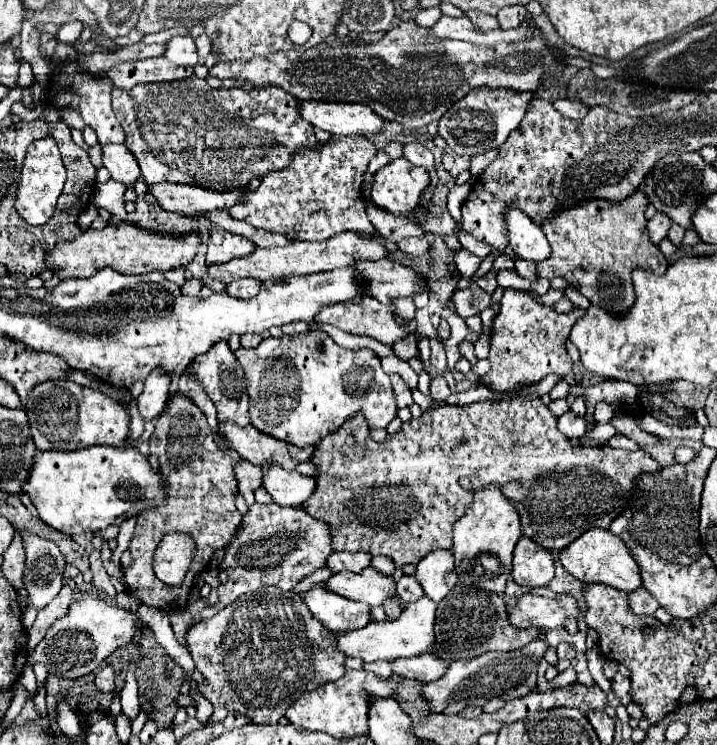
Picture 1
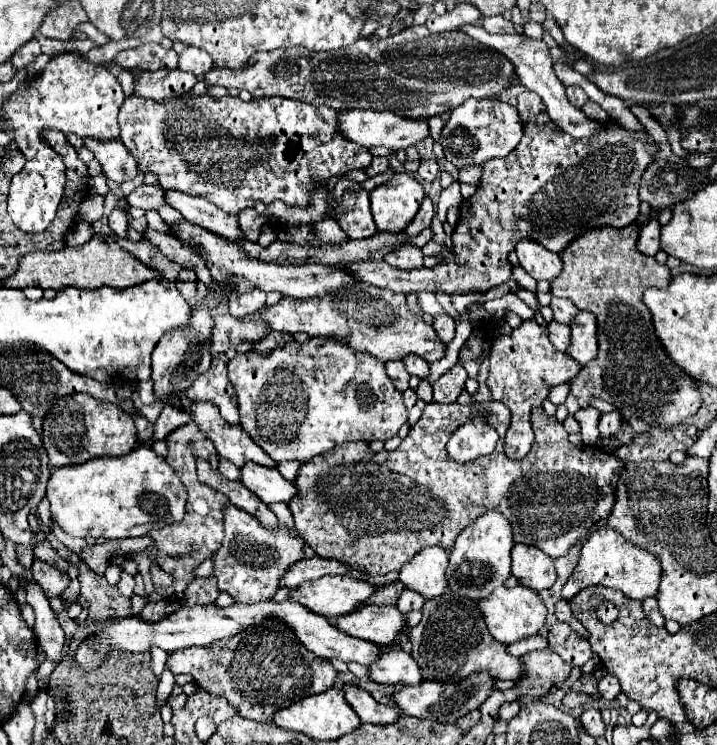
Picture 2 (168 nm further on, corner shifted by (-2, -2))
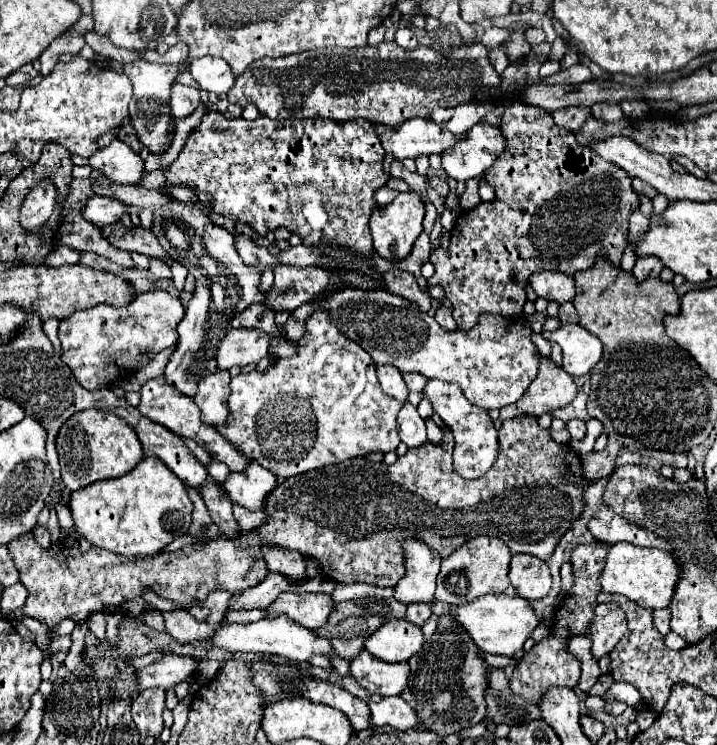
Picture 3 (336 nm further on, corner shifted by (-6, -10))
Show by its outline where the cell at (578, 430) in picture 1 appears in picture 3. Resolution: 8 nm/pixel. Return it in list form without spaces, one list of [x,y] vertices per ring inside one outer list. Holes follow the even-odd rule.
[[[571,420],[571,422],[567,422],[567,430],[569,430],[573,440],[583,440],[583,436],[585,436],[585,422],[583,420]]]

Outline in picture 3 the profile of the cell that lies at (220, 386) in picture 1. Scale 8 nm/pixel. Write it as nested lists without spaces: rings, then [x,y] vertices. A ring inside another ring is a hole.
[[[217,370],[207,374],[197,384],[197,394],[193,396],[195,404],[201,410],[201,420],[207,424],[217,424],[227,418],[227,398],[229,398],[229,372]]]

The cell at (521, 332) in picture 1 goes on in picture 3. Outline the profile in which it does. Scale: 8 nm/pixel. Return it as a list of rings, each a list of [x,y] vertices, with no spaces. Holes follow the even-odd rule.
[[[541,358],[539,374],[527,394],[517,402],[517,408],[527,414],[545,414],[571,404],[577,396],[573,378],[551,360]]]

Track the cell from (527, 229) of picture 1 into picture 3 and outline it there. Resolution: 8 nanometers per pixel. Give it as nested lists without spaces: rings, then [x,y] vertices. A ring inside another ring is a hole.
[[[535,272],[531,276],[531,288],[539,298],[547,302],[565,304],[575,298],[573,278],[559,272]]]

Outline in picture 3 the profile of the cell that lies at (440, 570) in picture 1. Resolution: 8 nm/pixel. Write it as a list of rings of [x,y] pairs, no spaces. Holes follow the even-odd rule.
[[[407,538],[403,542],[405,576],[393,588],[393,598],[403,604],[433,602],[435,578],[439,574],[441,556],[429,548],[421,538]]]

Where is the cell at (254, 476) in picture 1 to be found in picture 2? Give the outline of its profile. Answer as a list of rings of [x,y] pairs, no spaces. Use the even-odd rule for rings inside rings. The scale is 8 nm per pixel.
[[[219,460],[219,472],[227,478],[227,480],[239,480],[241,478],[241,468],[235,466],[233,462],[227,462],[227,460]]]

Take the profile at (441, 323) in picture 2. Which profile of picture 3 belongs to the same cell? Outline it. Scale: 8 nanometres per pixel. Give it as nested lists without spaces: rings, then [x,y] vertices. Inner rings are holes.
[[[441,306],[441,308],[437,310],[435,320],[437,320],[445,330],[455,330],[455,328],[457,328],[457,324],[455,324],[455,320],[453,320],[453,316],[451,316],[449,308],[445,308],[445,306]]]

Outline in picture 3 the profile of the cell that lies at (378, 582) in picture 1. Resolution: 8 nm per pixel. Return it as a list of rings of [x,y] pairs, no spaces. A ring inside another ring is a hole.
[[[283,592],[279,598],[273,600],[271,606],[265,608],[267,618],[277,618],[281,614],[289,616],[299,626],[305,626],[307,630],[317,630],[327,622],[327,616],[331,614],[331,596],[327,594],[307,594],[299,596],[295,592]]]

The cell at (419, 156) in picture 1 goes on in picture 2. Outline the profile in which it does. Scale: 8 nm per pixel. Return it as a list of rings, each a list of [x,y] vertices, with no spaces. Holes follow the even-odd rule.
[[[421,160],[419,170],[417,170],[419,178],[425,180],[425,182],[433,182],[433,180],[437,178],[437,172],[439,172],[439,164],[437,164],[437,160]]]

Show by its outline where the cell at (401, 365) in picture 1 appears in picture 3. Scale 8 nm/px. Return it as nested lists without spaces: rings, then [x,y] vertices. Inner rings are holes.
[[[377,366],[377,378],[385,394],[389,394],[399,402],[407,400],[407,386],[399,370],[395,370],[393,366]]]

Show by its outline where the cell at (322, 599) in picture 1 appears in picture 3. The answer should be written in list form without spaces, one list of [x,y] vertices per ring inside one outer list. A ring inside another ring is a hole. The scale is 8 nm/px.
[[[391,620],[379,628],[379,634],[367,638],[367,652],[383,662],[407,662],[423,646],[423,632],[407,620]]]

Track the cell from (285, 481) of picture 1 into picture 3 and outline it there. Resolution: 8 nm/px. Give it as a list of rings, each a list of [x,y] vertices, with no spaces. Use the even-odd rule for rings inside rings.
[[[251,462],[243,472],[231,472],[223,484],[223,490],[233,504],[247,510],[259,510],[259,502],[263,502],[275,484],[277,480],[269,470],[263,470],[259,462]]]

